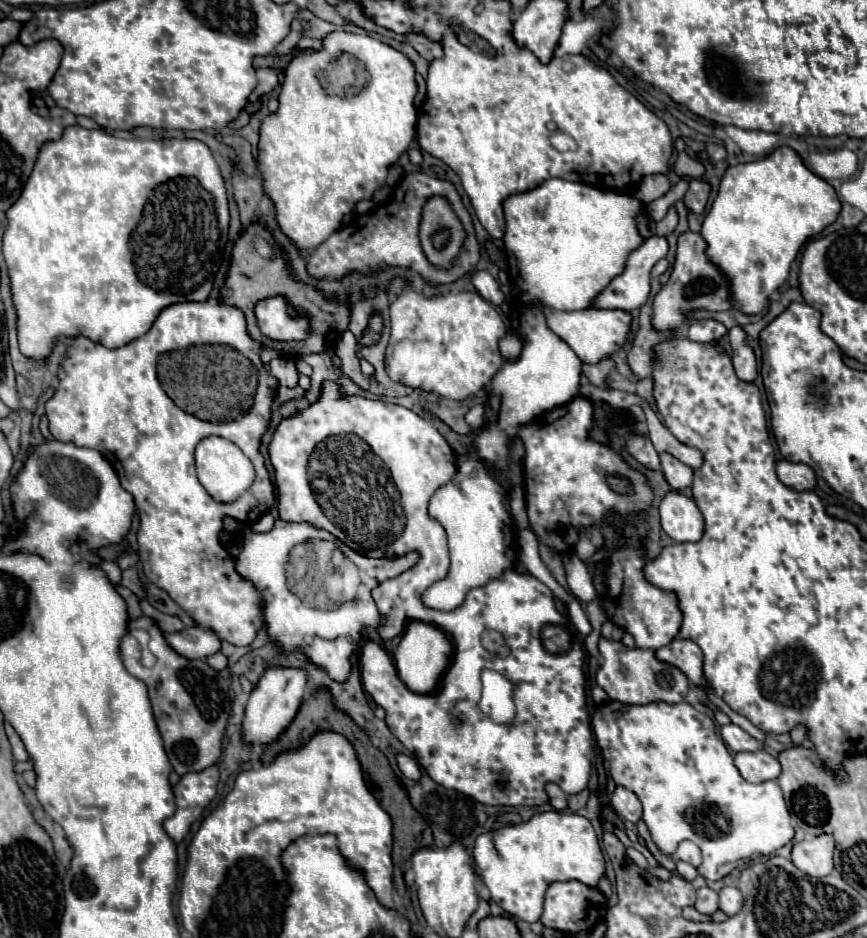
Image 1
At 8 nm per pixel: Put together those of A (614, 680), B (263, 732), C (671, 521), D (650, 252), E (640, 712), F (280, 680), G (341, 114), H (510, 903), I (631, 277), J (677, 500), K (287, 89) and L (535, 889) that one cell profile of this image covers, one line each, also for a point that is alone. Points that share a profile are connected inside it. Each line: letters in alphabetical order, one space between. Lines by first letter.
A
B F
C J
D I
E
G K
H L

